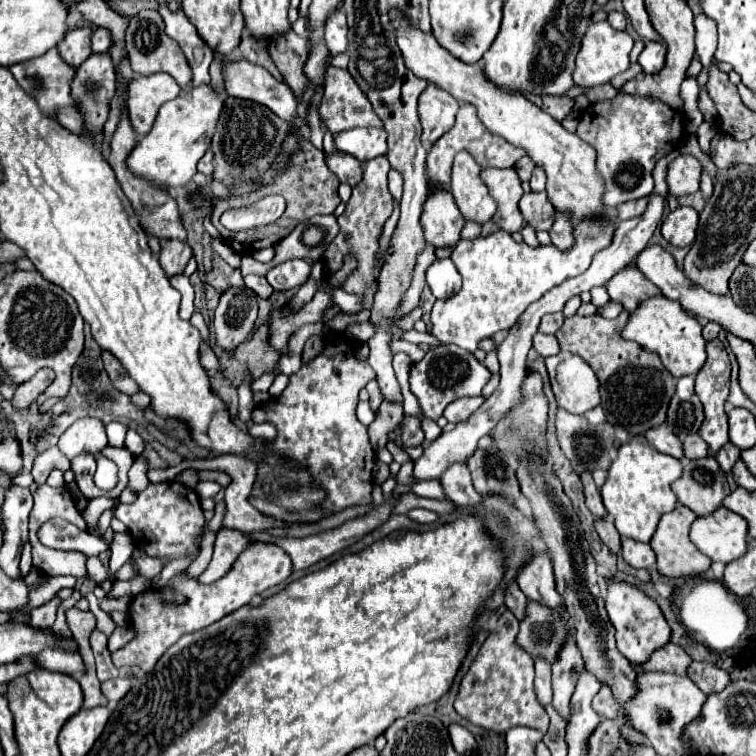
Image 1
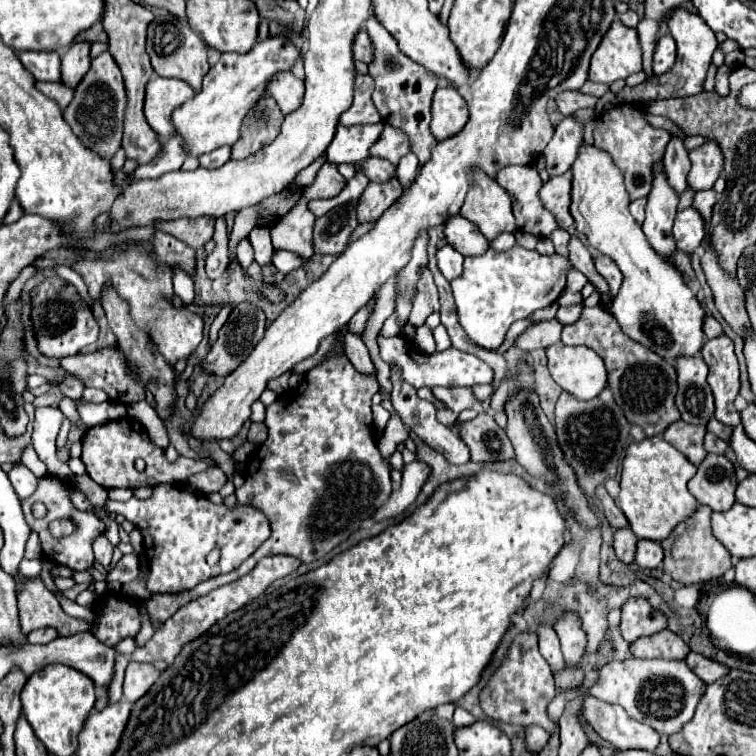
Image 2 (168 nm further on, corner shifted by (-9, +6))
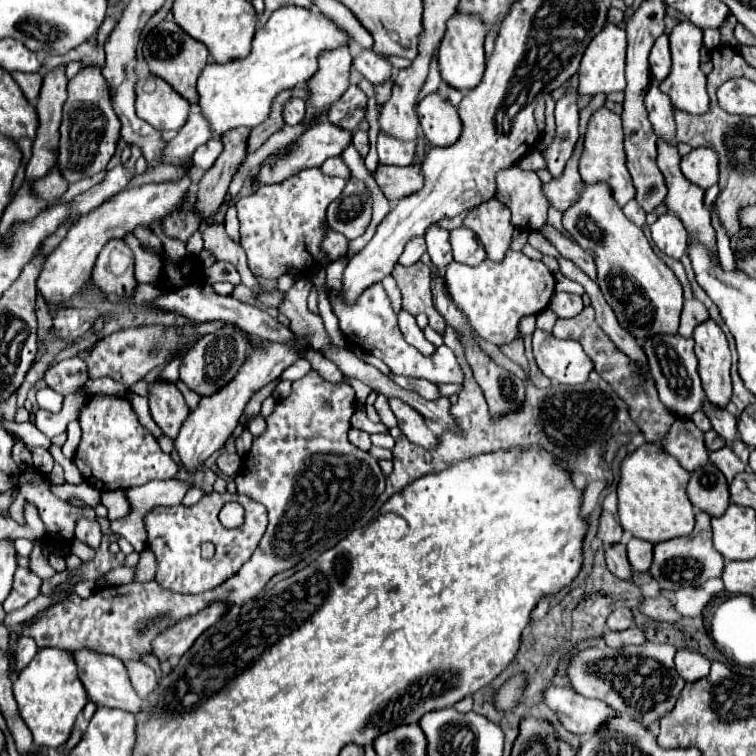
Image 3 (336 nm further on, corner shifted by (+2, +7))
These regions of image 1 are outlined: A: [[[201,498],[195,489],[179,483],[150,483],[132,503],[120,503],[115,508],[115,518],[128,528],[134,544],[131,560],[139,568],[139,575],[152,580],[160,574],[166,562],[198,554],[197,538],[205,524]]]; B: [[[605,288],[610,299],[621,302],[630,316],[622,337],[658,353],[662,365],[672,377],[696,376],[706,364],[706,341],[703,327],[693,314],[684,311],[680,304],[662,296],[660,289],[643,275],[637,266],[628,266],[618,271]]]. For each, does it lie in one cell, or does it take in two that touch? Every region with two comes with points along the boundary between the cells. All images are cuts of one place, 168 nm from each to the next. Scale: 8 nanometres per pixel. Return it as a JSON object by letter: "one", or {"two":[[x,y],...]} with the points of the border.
{"A":{"two":[[135,548],[140,548],[145,553],[161,557],[166,561]]},"B":{"two":[[661,296],[650,297],[630,313]]}}

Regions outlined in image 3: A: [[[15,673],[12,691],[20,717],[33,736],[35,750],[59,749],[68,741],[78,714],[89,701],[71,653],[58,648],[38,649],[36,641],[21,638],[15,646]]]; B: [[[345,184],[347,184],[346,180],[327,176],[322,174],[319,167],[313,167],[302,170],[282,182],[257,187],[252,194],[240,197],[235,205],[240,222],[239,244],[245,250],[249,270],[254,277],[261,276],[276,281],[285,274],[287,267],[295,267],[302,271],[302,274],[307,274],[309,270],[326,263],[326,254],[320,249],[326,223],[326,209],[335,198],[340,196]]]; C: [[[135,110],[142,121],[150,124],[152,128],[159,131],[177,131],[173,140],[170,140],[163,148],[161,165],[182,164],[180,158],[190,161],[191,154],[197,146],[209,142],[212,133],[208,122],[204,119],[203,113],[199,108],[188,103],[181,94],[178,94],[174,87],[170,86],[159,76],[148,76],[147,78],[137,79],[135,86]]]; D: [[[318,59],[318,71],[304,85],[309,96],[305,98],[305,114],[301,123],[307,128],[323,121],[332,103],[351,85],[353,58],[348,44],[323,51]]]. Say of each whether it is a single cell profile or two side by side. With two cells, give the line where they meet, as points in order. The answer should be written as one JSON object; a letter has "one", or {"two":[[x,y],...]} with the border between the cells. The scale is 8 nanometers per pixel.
{"A":{"two":[[38,649],[28,663],[16,674]]},"B":"one","C":{"two":[[191,105],[185,122],[176,130]]},"D":"one"}

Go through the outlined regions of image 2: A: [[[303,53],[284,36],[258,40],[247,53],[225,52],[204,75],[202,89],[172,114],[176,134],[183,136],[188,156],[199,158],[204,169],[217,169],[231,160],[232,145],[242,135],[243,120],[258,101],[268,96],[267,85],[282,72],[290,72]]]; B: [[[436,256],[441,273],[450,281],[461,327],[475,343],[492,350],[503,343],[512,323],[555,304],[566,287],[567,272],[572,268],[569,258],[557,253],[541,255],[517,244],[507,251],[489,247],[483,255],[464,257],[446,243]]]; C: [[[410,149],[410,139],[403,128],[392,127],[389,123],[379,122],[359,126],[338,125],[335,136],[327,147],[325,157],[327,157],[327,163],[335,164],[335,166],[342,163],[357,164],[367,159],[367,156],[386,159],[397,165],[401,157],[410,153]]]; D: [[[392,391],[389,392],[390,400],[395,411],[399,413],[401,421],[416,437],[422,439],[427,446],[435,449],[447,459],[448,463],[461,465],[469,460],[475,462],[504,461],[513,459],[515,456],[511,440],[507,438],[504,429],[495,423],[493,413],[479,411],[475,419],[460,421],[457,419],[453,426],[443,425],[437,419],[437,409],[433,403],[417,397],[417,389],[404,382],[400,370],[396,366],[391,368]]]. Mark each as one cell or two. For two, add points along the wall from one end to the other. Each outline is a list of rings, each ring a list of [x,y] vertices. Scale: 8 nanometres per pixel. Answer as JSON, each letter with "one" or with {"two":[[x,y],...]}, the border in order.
{"A":{"two":[[231,146],[224,145],[200,154],[197,157]]},"B":{"two":[[464,257],[462,269],[450,281]]},"C":{"two":[[384,123],[380,135],[369,147],[368,153],[370,155]]},"D":{"two":[[453,426],[468,449],[470,459]]}}

